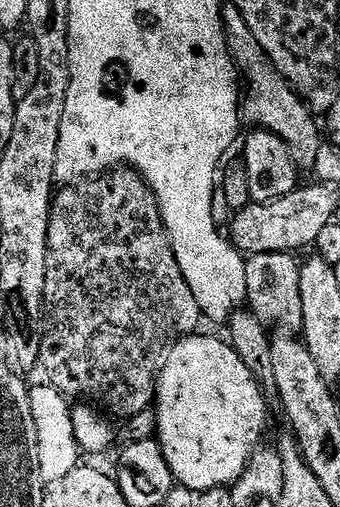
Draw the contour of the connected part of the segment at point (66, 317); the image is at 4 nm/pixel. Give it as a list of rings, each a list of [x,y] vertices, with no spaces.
[[[128,166],[114,168],[112,172],[104,173],[100,178],[86,183],[84,186],[69,186],[58,191],[53,198],[53,209],[49,211],[49,233],[47,234],[47,278],[45,279],[45,326],[41,337],[40,367],[45,367],[48,383],[66,397],[82,396],[82,401],[92,402],[100,406],[106,413],[114,412],[120,418],[128,418],[135,414],[143,414],[154,407],[157,394],[157,375],[165,367],[165,358],[169,349],[185,336],[194,335],[203,323],[203,315],[199,303],[195,302],[195,294],[191,292],[179,262],[175,258],[175,250],[169,240],[169,232],[159,210],[159,202],[149,189],[149,183],[144,175]]]

